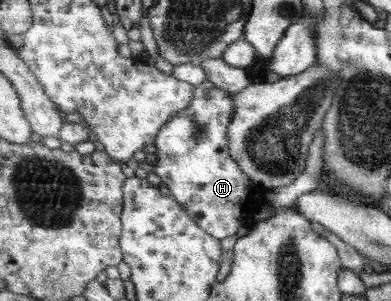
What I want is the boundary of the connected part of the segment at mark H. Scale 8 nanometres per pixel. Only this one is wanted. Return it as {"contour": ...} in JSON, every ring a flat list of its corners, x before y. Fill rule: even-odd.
{"contour":[[198,86,190,107,174,115,154,142,158,159,152,172,161,178,171,195,196,222,218,240,226,240,246,226,264,192,264,187,252,182,232,158,228,125,234,112,236,104,231,93,216,87,204,89]]}

